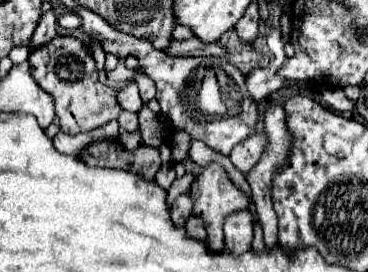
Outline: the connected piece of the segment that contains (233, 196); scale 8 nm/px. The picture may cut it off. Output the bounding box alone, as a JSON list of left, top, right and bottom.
[191,162,249,254]

